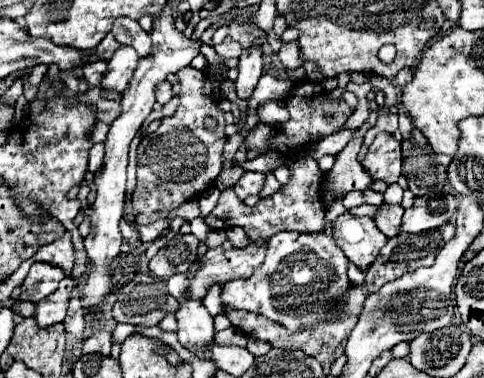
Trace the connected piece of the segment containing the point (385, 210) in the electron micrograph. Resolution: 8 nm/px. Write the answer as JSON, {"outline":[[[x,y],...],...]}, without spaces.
{"outline":[[[383,203],[379,207],[379,213],[375,215],[375,225],[379,231],[387,237],[395,237],[401,231],[401,219],[403,219],[403,207],[401,205],[387,205]]]}

